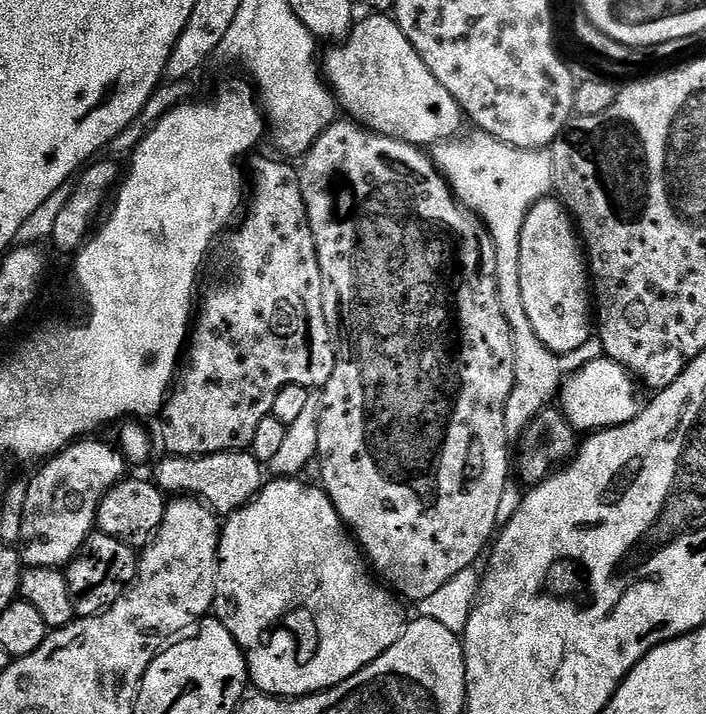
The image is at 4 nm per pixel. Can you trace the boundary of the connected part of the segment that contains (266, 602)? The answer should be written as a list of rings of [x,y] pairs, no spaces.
[[[272,478],[260,489],[260,493],[244,508],[239,508],[223,521],[220,529],[220,565],[216,571],[216,603],[214,605],[215,619],[230,630],[230,634],[244,651],[244,661],[248,664],[248,678],[251,687],[257,693],[265,696],[295,698],[297,696],[313,696],[316,692],[327,692],[328,689],[346,682],[358,670],[362,670],[370,662],[374,662],[398,638],[406,627],[404,612],[400,609],[401,601],[370,571],[366,557],[351,531],[340,519],[338,510],[328,501],[323,487],[311,488],[303,484],[300,478]]]

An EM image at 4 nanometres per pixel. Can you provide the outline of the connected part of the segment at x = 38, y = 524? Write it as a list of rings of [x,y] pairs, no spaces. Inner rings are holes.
[[[81,438],[74,444],[43,461],[32,476],[22,502],[22,528],[19,540],[20,559],[30,568],[59,568],[72,563],[84,548],[86,538],[96,528],[96,515],[102,498],[115,484],[121,484],[129,475],[130,465],[119,447],[107,444],[100,438]]]

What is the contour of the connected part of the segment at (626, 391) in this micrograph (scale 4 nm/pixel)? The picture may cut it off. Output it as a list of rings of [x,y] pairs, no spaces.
[[[607,358],[589,359],[588,363],[576,369],[567,380],[564,381],[558,393],[558,408],[568,425],[577,433],[591,434],[602,428],[617,428],[626,422],[630,422],[640,413],[642,399],[636,393],[637,381],[631,372],[627,372],[618,362]]]

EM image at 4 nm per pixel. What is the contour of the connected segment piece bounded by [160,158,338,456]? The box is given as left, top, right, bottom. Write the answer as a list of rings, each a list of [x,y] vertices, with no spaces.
[[[275,158],[276,160],[256,160],[252,164],[252,176],[250,172],[250,203],[247,205],[248,217],[244,221],[239,221],[240,229],[237,232],[229,231],[227,235],[223,237],[224,245],[219,248],[215,253],[214,259],[211,261],[212,273],[205,275],[202,280],[202,287],[198,292],[198,311],[194,316],[194,327],[190,332],[190,347],[186,352],[186,359],[182,364],[182,371],[177,375],[173,385],[172,391],[168,393],[168,398],[164,402],[164,410],[162,413],[162,421],[164,425],[160,428],[160,440],[164,443],[164,452],[170,456],[209,456],[210,454],[218,454],[219,452],[242,452],[251,449],[252,443],[254,442],[254,434],[258,431],[258,426],[262,422],[262,418],[272,415],[272,407],[274,406],[274,398],[286,384],[303,384],[312,390],[323,389],[325,382],[330,378],[330,374],[334,374],[334,366],[336,365],[336,358],[338,355],[337,345],[334,343],[334,332],[333,329],[328,327],[326,322],[326,314],[324,313],[324,307],[322,306],[322,270],[318,266],[318,254],[316,253],[316,247],[314,246],[314,238],[312,237],[312,231],[308,225],[308,215],[306,214],[306,206],[304,205],[304,199],[302,198],[302,190],[300,189],[300,178],[295,167],[291,163],[285,162],[283,159]]]

